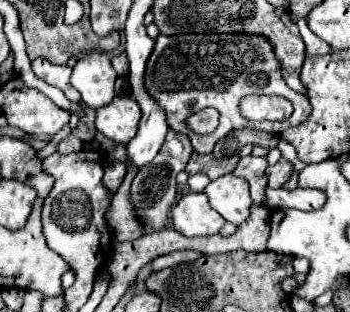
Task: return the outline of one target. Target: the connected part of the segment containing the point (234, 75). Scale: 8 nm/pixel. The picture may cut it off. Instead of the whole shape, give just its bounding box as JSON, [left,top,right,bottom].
[144,34,310,154]

